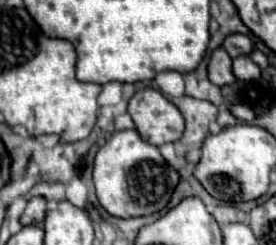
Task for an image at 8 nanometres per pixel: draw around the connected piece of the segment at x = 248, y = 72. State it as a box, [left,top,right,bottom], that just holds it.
[234,56,260,80]

